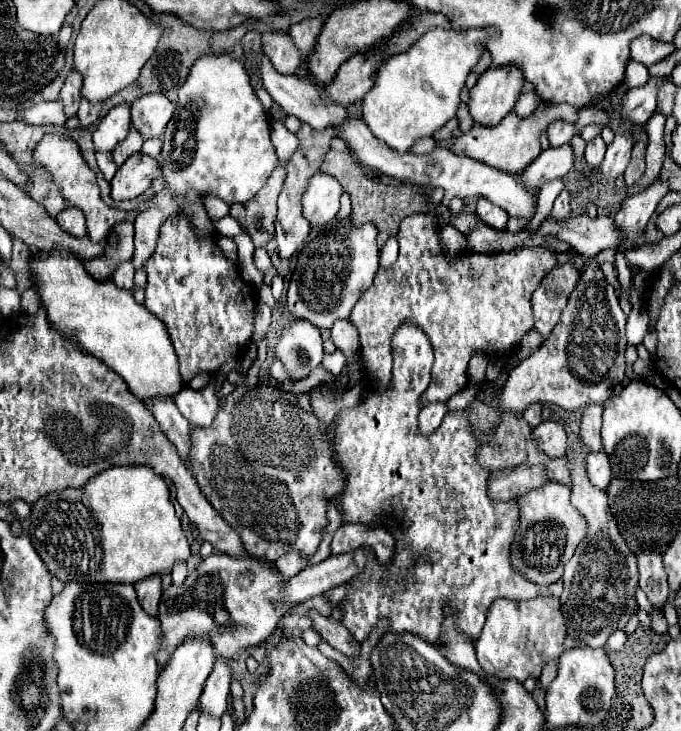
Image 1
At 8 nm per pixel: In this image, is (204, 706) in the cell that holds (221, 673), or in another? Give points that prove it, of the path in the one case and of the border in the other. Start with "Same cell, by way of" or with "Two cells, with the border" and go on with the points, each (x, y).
Same cell, by way of (211, 684)

